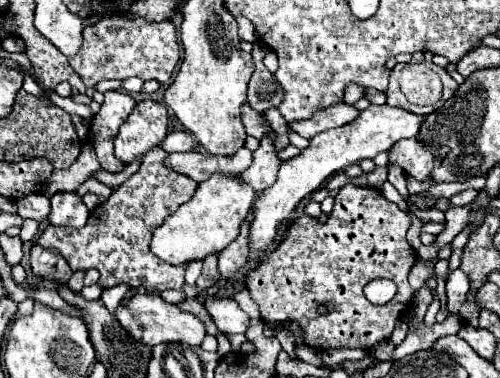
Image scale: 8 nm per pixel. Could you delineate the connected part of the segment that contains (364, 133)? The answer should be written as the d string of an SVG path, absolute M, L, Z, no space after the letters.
M370 105L368 109L358 113L354 123L346 123L346 127L336 127L330 131L322 131L310 139L310 145L296 157L282 163L278 171L276 183L266 189L254 203L254 221L250 225L250 257L264 253L276 237L278 223L282 223L294 207L310 193L314 193L332 173L344 171L352 163L360 163L364 159L372 159L382 151L388 151L396 141L404 137L414 137L420 131L422 117L390 105Z

